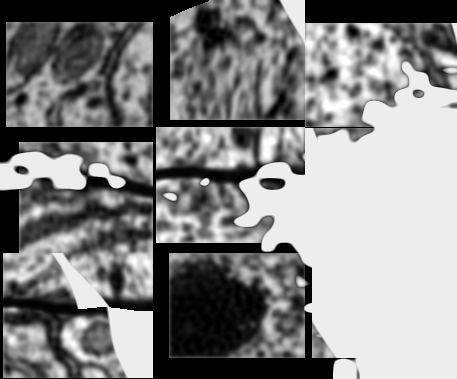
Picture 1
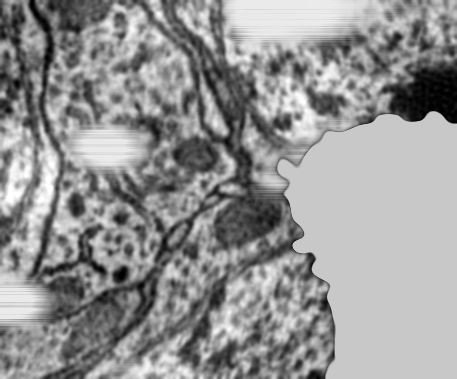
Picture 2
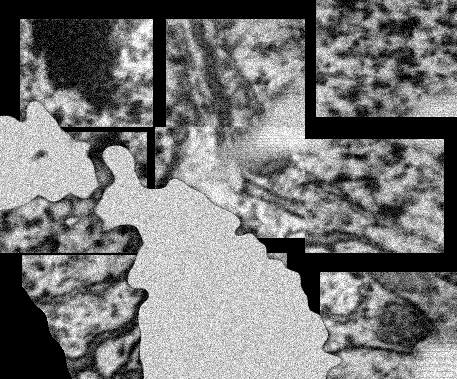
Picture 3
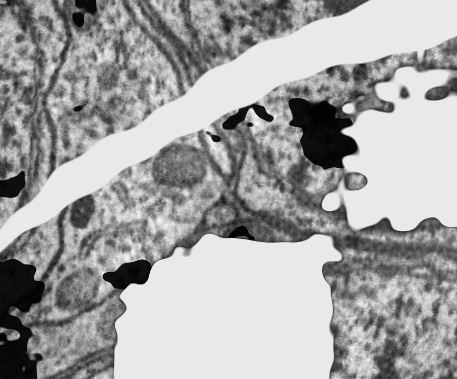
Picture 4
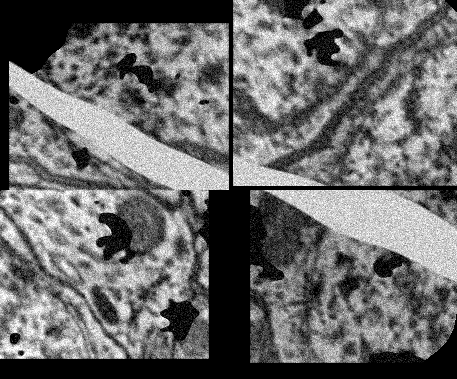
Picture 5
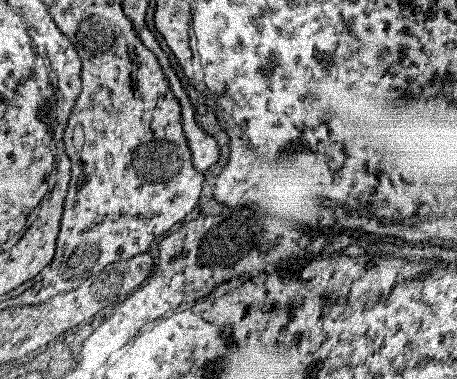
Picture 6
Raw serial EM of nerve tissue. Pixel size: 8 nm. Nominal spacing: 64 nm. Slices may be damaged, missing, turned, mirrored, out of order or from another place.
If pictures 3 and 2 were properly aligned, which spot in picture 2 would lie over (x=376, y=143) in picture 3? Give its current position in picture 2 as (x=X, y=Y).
(x=213, y=378)

